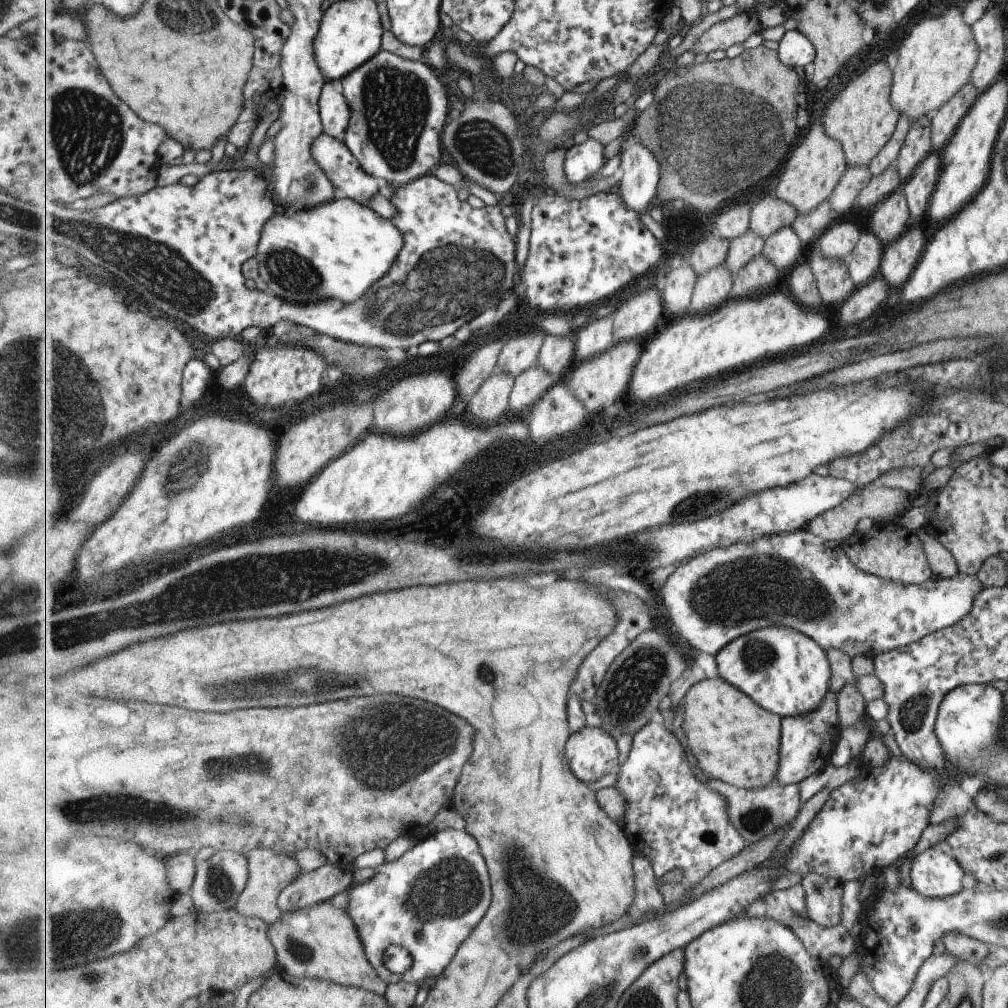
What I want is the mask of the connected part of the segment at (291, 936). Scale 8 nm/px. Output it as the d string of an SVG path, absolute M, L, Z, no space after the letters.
M324 901L314 906L284 914L275 922L270 922L269 935L277 948L277 960L282 971L290 971L297 977L320 977L341 985L360 987L377 995L387 996L389 984L378 974L376 967L368 958L367 947L361 937L359 927L352 915L337 907L332 901Z

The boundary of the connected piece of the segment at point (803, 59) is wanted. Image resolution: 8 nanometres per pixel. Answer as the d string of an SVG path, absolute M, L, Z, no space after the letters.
M788 31L781 40L779 48L781 61L797 70L807 71L815 57L815 48L804 33Z

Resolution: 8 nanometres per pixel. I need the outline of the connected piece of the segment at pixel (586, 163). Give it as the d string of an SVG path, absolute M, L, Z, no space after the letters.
M590 138L584 144L575 144L567 152L565 171L569 181L580 184L584 180L588 180L590 176L598 174L604 164L606 164L606 148Z

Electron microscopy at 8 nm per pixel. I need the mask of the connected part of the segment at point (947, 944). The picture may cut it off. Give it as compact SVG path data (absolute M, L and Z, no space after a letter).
M949 932L942 940L945 950L958 961L970 961L977 967L984 957L989 955L989 948L982 940L960 933Z

